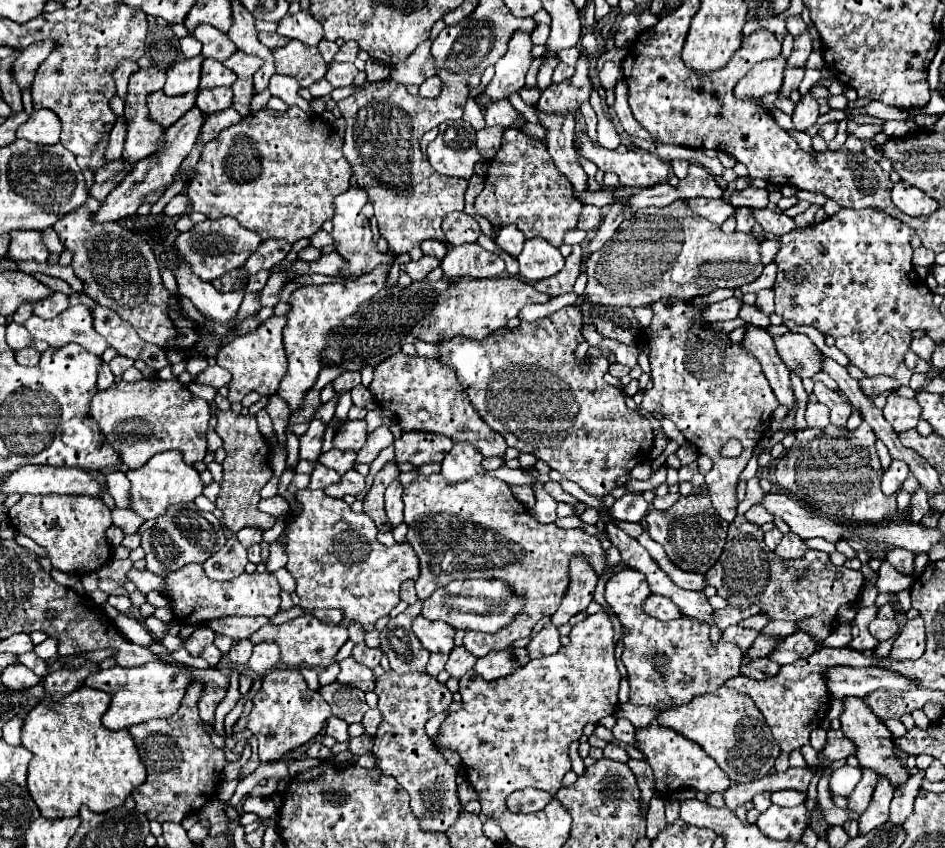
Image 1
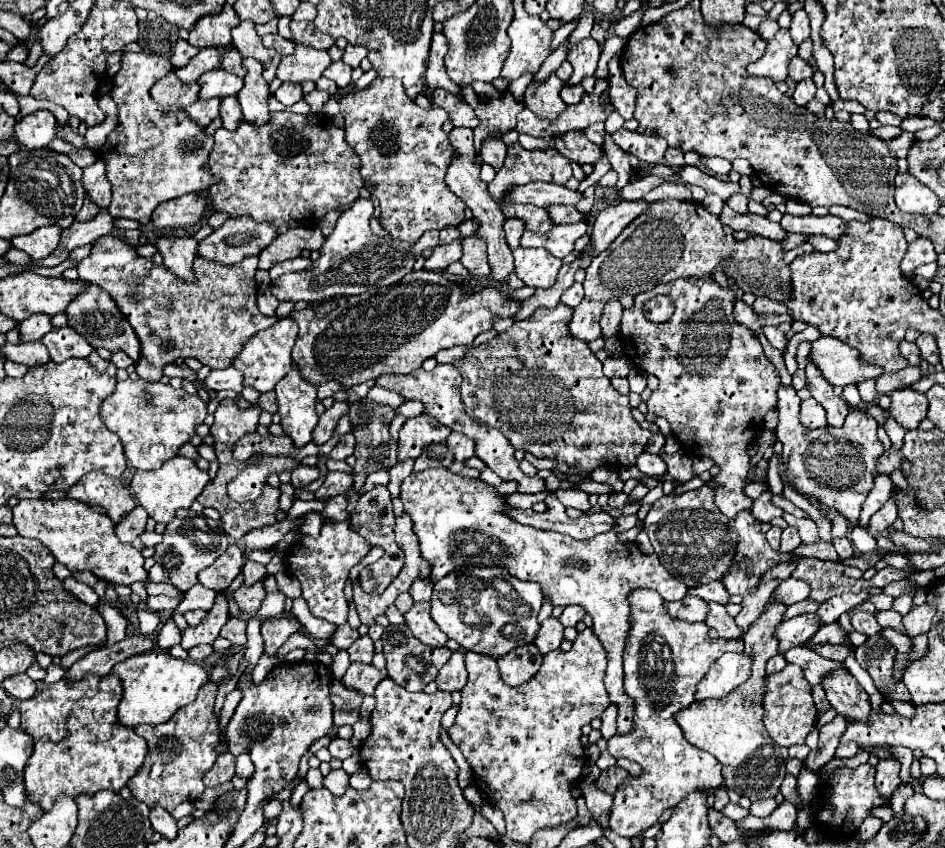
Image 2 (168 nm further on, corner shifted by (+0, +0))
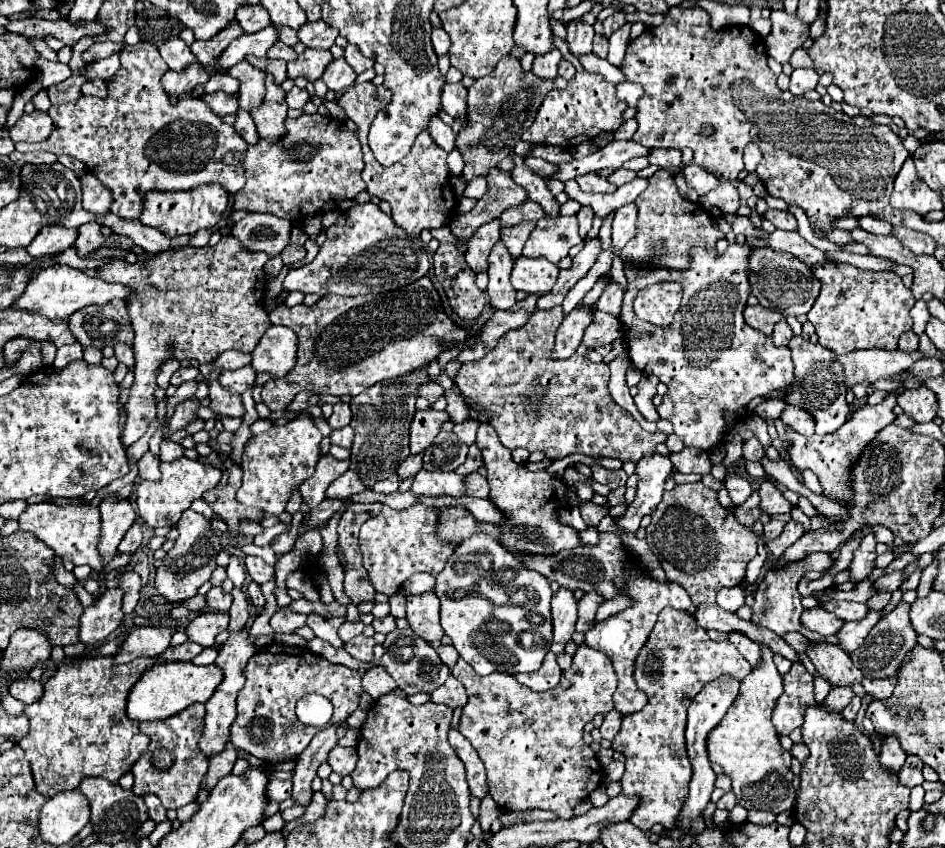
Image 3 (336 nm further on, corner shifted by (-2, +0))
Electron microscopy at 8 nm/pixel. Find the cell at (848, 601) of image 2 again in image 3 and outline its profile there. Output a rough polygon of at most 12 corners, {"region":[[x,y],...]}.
{"region":[[904,570],[876,580],[878,592],[894,592],[902,586]]}

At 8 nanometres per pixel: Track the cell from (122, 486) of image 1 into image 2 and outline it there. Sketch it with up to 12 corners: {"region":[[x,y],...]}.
{"region":[[134,506],[122,516],[114,534],[122,542],[132,542],[144,532],[146,510]]}

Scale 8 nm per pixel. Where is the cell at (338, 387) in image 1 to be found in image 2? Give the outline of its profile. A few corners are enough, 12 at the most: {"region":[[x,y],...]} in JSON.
{"region":[[336,380],[318,386],[318,398],[324,400],[342,390]]}

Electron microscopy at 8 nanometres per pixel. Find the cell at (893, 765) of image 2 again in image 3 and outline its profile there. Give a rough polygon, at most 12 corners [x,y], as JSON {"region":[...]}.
{"region":[[884,738],[880,762],[900,770],[906,754],[896,738]]}

